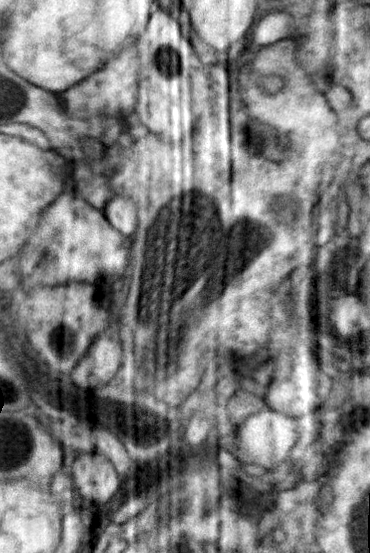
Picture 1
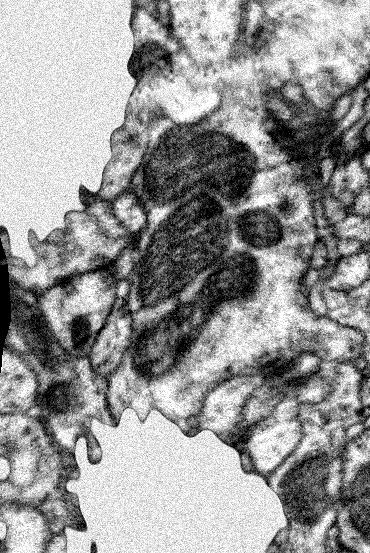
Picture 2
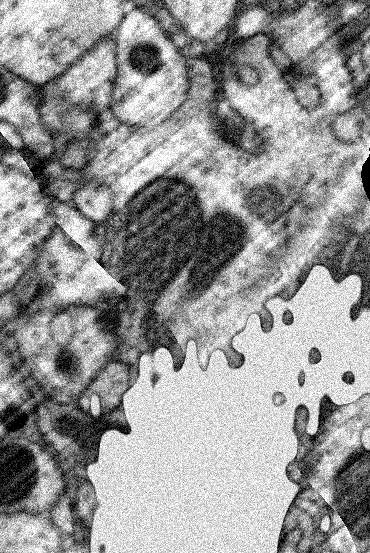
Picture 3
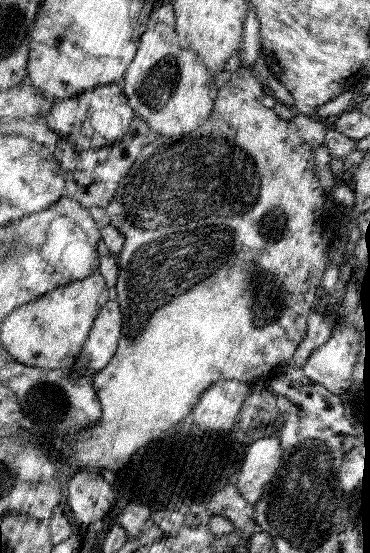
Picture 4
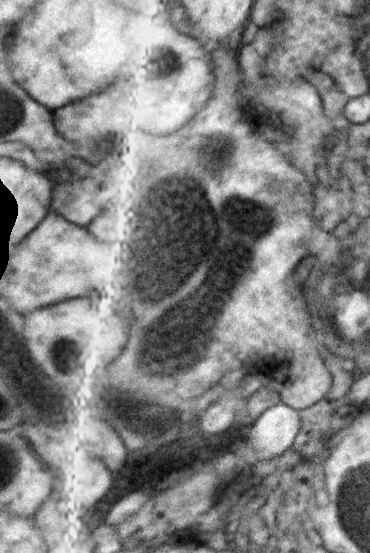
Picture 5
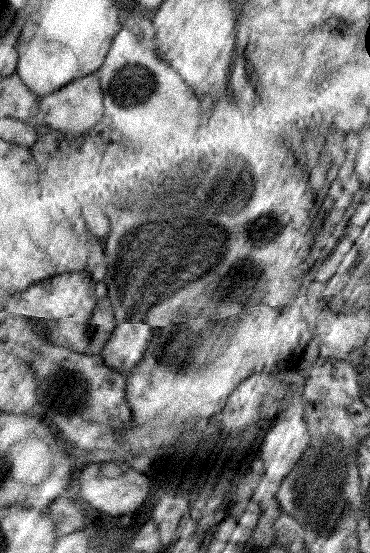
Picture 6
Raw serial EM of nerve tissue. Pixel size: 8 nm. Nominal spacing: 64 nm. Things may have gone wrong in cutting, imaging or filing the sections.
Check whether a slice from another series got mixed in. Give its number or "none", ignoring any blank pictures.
none

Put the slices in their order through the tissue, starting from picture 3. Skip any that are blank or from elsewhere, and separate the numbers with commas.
3, 1, 5, 2, 6, 4

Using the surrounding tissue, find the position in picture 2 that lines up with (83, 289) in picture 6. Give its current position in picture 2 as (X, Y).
(104, 286)

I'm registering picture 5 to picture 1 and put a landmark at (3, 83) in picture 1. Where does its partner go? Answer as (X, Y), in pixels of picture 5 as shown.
(2, 96)

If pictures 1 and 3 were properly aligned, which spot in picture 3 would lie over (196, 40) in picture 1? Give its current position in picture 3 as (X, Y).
(178, 35)

